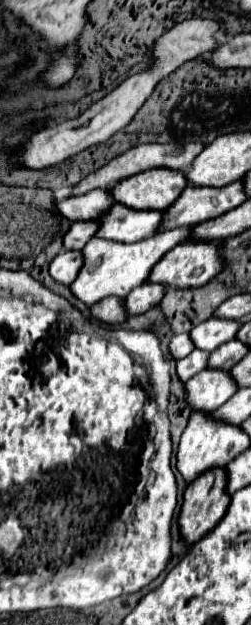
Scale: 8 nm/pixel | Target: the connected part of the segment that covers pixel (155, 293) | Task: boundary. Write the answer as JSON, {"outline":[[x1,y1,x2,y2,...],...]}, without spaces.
{"outline":[[149,283,149,285,141,285,141,287,133,289,133,293,129,293,125,297,127,313,129,315,141,315,141,313,149,311,151,307,159,305,165,291,167,291,167,287,161,283]]}

